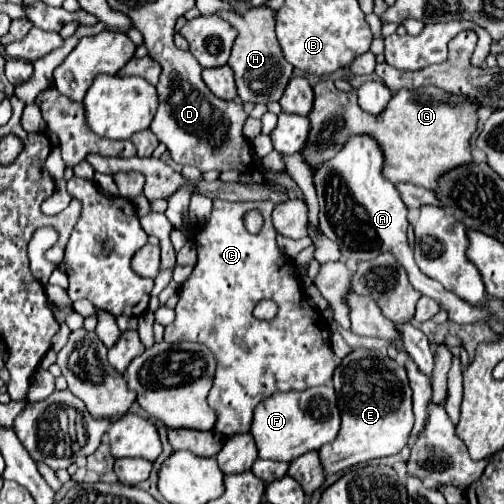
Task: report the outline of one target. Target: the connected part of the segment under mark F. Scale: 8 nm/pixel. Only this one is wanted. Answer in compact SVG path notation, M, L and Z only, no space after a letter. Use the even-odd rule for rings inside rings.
M321 387L299 391L299 393L277 393L265 403L257 405L251 435L255 437L259 457L273 461L293 461L299 455L319 449L325 443L331 443L341 427L341 415L337 409L337 397L333 387ZM311 395L311 397L309 397Z

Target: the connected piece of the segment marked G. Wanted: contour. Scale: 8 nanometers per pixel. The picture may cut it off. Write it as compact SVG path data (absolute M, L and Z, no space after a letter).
M321 79L313 91L315 103L311 115L321 115L321 119L311 119L309 141L303 149L303 157L311 165L331 159L349 135L359 133L367 133L379 141L385 151L383 175L393 183L413 183L435 191L437 179L445 171L473 161L469 141L477 131L479 103L465 99L465 95L449 95L439 87L419 87L417 91L401 89L393 95L381 115L371 115L359 107L355 91L343 93L329 79Z

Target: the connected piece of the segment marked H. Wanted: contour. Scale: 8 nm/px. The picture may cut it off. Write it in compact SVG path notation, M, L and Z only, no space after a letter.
M253 7L247 13L229 13L221 11L219 17L223 17L227 23L231 23L237 29L237 39L229 57L229 67L233 69L235 83L237 83L237 95L241 101L249 103L261 103L267 105L271 101L279 101L289 79L293 73L293 65L285 61L283 51L275 37L275 11L267 7Z

